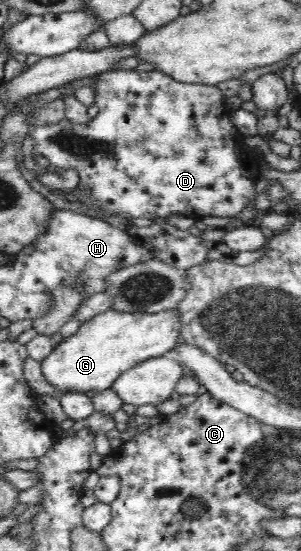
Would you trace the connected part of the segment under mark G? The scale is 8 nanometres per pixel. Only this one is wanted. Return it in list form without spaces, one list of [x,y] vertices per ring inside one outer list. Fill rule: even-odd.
[[[108,310],[86,321],[78,331],[56,345],[42,363],[44,379],[58,387],[58,395],[67,391],[111,389],[114,380],[131,367],[162,355],[172,354],[180,342],[182,330],[178,310],[160,313],[120,313]]]

